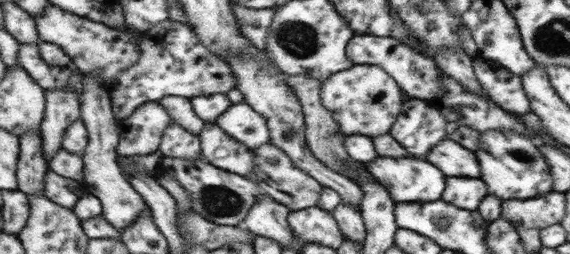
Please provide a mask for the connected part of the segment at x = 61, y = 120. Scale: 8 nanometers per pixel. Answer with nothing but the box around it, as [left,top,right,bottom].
[39,88,80,163]

